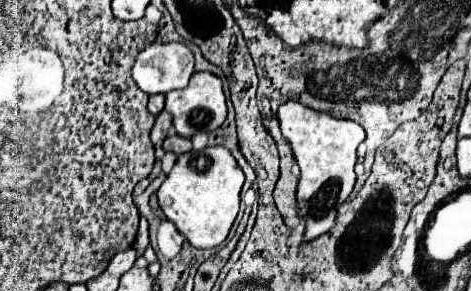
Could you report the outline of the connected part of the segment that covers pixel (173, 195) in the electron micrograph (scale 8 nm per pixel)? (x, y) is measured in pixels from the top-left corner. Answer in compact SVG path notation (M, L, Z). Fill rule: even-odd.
M223 145L205 147L203 151L189 151L177 157L173 171L167 175L157 191L159 205L169 221L175 223L179 233L199 249L219 247L239 213L239 193L245 175L237 165L231 151Z

